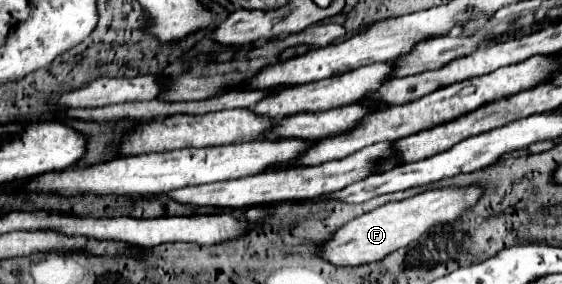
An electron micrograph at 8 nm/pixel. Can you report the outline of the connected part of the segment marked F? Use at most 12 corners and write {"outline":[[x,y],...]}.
{"outline":[[480,184],[426,190],[348,222],[336,266],[378,262],[480,202]]}

